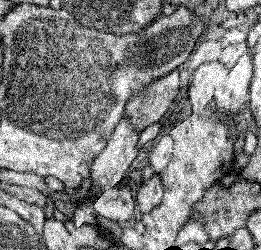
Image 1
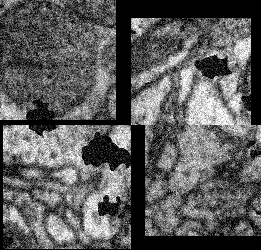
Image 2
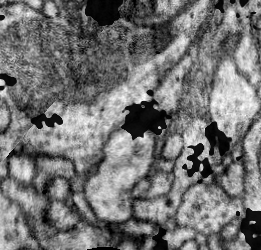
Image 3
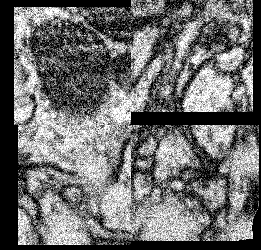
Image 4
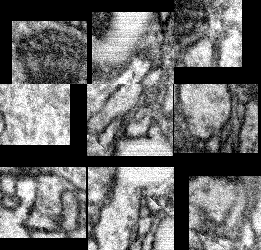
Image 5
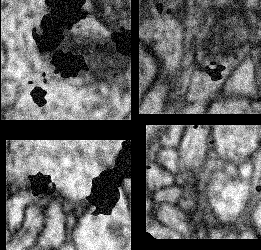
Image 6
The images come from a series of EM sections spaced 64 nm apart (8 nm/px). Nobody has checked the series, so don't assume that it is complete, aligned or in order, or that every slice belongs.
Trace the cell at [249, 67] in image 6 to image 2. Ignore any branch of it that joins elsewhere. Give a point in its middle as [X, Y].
[231, 85]

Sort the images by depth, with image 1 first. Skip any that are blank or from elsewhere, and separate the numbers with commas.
1, 2, 3, 4, 5, 6

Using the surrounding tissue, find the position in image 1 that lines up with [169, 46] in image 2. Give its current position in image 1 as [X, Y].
[173, 45]

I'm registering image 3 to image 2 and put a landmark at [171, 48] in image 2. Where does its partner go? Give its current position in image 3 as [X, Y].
[190, 23]

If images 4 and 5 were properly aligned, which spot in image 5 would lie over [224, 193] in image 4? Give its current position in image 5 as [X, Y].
[232, 192]

